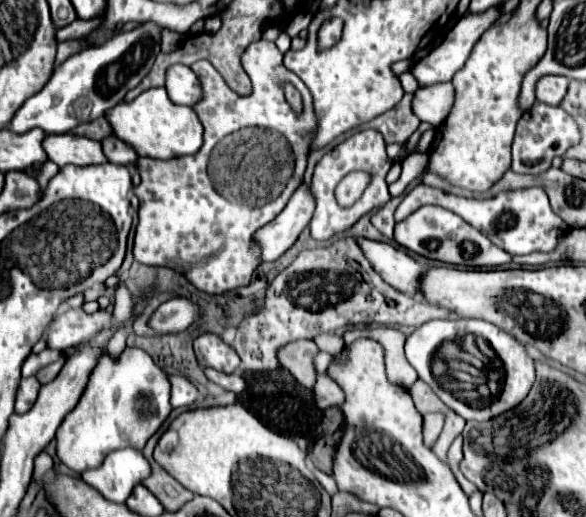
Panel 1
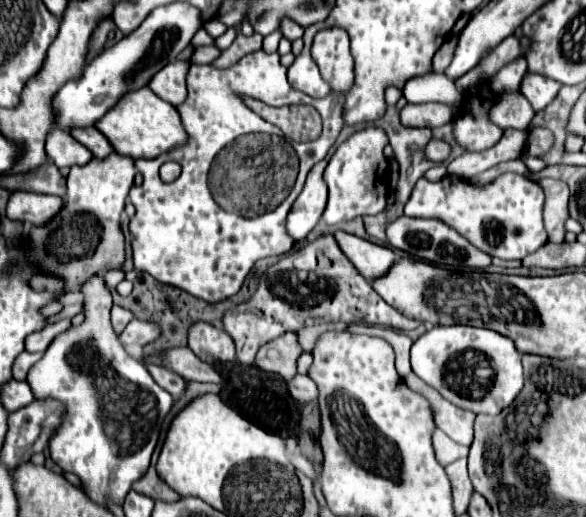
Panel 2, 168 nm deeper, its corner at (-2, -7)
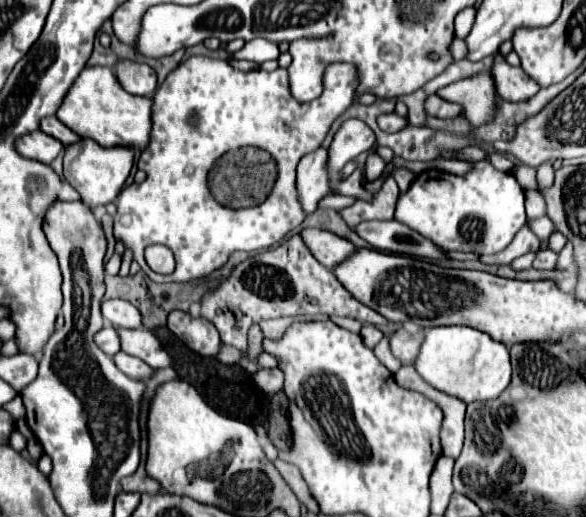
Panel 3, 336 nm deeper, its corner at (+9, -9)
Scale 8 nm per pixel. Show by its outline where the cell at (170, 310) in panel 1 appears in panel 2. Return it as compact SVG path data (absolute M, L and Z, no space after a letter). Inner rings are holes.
M134 318L120 334L122 344L146 346L146 344L154 342L156 338L160 338L160 326L156 326L156 322L146 322L146 320L138 320L138 318Z

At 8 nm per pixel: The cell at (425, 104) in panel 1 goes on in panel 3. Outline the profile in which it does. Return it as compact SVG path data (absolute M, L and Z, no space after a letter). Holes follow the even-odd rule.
M391 112L391 114L379 116L377 118L377 124L379 124L379 128L383 132L399 132L399 130L403 130L407 126L407 120L401 118L401 116L397 116L395 112Z

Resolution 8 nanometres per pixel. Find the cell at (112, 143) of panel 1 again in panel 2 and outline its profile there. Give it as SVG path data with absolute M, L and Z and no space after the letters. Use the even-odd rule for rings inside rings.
M90 126L90 128L74 128L74 130L72 130L72 136L74 136L78 142L82 142L98 160L102 160L102 158L114 154L112 144L110 144L110 142L106 140L106 136L104 136L100 130L96 130L94 126Z

